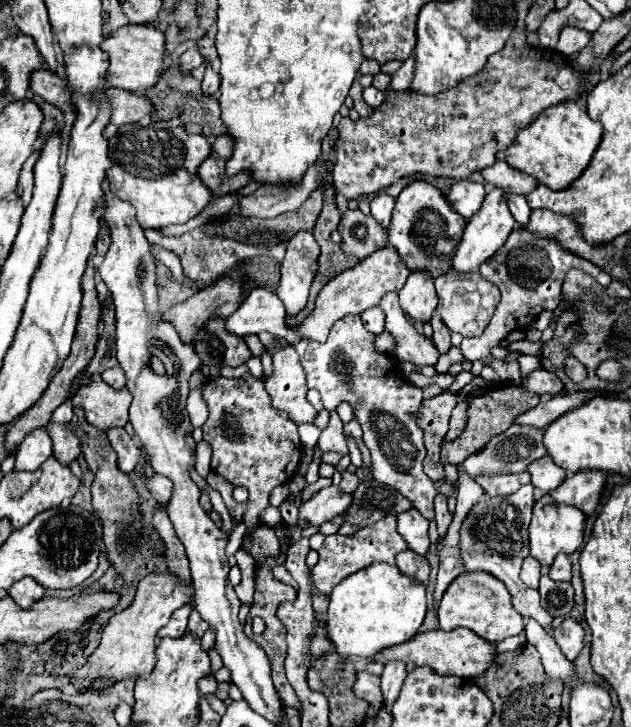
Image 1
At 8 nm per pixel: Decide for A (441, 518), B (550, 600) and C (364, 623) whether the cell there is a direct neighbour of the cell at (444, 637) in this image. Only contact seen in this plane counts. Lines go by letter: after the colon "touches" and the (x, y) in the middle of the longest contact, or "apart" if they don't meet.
A: apart
B: apart
C: touches (394, 645)

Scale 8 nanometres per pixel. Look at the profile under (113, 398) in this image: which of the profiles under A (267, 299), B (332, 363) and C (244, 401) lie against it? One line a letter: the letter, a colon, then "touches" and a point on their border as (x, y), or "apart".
A: apart
B: apart
C: apart

